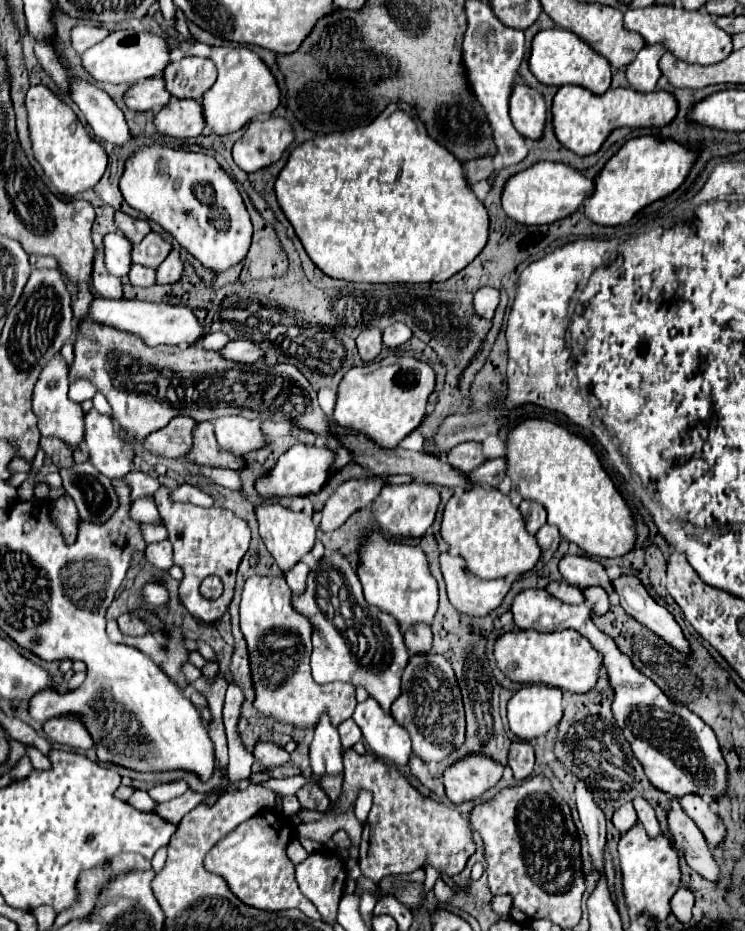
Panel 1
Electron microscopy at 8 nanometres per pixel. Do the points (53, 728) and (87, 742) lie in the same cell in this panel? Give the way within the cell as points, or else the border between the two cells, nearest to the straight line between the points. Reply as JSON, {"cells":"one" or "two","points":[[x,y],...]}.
{"cells":"one","points":[[63,721]]}

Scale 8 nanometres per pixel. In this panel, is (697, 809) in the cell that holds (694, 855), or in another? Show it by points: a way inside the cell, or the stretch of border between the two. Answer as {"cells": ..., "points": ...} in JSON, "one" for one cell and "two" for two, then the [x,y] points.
{"cells":"two","points":[[675,803],[685,811],[685,814],[691,817],[691,820],[701,830],[710,846]]}

